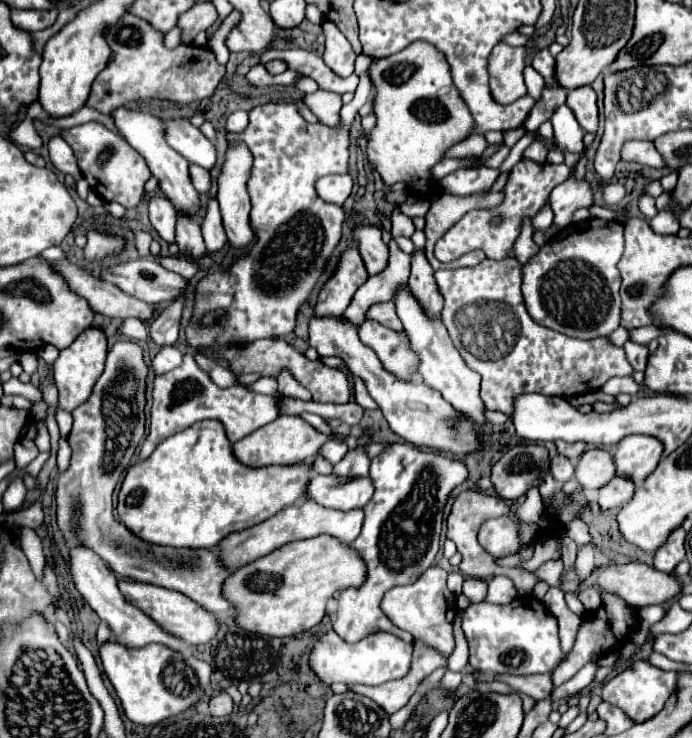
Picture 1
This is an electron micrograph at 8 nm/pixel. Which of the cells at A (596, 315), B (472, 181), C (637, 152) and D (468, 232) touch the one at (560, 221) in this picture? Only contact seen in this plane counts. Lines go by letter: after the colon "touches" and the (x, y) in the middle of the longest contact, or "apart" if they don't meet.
A: touches (564, 229)
B: apart
C: apart
D: touches (556, 187)

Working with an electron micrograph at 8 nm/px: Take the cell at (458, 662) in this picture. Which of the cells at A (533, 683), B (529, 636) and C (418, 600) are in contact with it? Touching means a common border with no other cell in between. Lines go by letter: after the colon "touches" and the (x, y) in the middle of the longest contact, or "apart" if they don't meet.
A: apart
B: touches (464, 636)
C: touches (453, 635)

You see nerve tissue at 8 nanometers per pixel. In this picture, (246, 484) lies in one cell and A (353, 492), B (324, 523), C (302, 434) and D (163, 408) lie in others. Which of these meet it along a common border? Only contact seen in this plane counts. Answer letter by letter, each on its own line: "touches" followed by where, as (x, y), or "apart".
A: touches (307, 484)
B: touches (259, 522)
C: touches (264, 465)
D: touches (188, 427)

